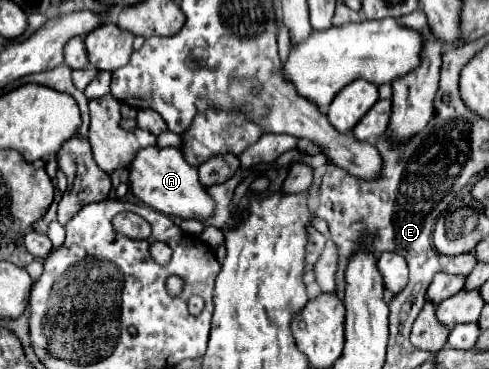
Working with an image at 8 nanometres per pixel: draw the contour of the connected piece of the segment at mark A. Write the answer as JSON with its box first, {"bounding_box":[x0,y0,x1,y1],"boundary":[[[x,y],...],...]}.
{"bounding_box":[129,147,217,223],"boundary":[[[173,147],[141,149],[129,167],[129,187],[135,193],[135,197],[139,197],[145,205],[165,215],[175,215],[181,219],[193,219],[201,223],[215,215],[217,203],[213,201],[213,197],[209,197],[209,191],[201,185],[197,169],[191,167],[185,161],[183,153]]]}

